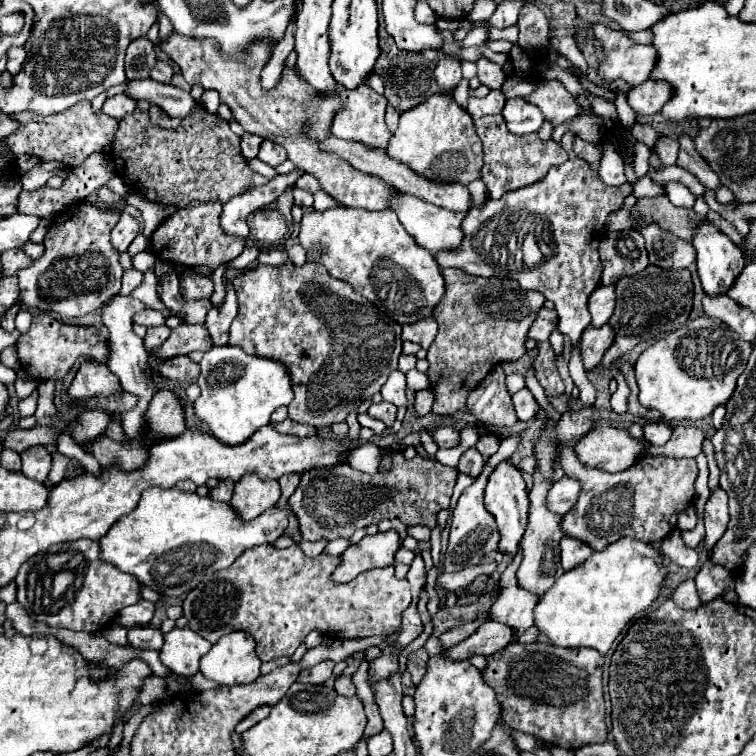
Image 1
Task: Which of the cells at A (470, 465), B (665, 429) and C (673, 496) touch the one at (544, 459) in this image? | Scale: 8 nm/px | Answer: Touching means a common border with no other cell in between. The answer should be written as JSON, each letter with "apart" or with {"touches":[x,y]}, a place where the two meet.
{"A":"apart","B":"apart","C":{"touches":[560,526]}}

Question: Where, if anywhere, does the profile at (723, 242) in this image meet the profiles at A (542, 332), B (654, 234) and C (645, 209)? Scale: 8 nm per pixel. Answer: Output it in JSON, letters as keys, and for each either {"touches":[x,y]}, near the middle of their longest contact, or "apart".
{"A":"apart","B":{"touches":[695,250]},"C":{"touches":[693,224]}}

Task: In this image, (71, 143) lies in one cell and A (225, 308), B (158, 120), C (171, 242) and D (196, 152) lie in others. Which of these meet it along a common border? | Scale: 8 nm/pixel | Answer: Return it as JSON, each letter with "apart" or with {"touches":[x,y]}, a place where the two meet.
{"A":"apart","B":"apart","C":"apart","D":{"touches":[115,132]}}

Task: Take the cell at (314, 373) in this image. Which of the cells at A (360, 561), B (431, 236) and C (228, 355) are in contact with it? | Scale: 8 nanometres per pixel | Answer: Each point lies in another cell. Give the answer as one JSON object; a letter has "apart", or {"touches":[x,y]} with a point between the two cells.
{"A":"apart","B":"apart","C":{"touches":[273,361]}}

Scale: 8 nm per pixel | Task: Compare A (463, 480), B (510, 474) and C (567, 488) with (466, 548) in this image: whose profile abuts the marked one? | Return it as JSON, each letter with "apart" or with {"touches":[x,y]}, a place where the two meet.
{"A":{"touches":[463,491]},"B":{"touches":[485,504]},"C":"apart"}

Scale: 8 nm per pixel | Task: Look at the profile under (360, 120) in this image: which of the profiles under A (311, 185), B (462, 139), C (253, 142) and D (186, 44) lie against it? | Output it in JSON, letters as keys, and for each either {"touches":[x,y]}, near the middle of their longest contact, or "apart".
{"A":"apart","B":{"touches":[389,140]},"C":"apart","D":{"touches":[335,113]}}

